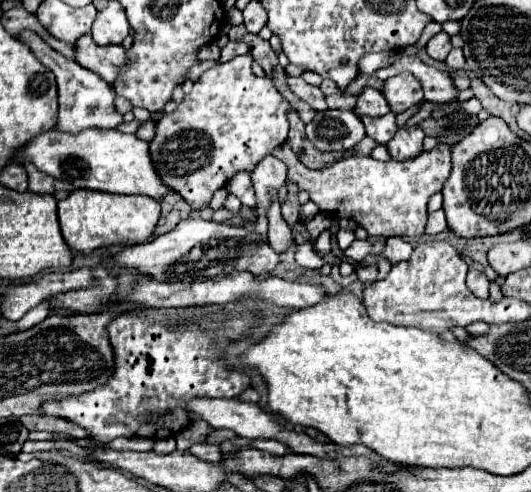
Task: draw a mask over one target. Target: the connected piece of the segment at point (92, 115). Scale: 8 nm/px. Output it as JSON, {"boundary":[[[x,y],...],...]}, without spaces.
{"boundary":[[[20,31],[18,35],[20,43],[26,43],[26,47],[56,75],[58,81],[58,95],[60,95],[60,113],[58,113],[58,129],[66,133],[78,133],[88,127],[98,129],[114,129],[118,123],[122,123],[122,115],[114,109],[114,95],[110,91],[110,85],[92,71],[86,71],[76,61],[64,59],[58,51],[54,51],[38,33],[34,31]]]}

